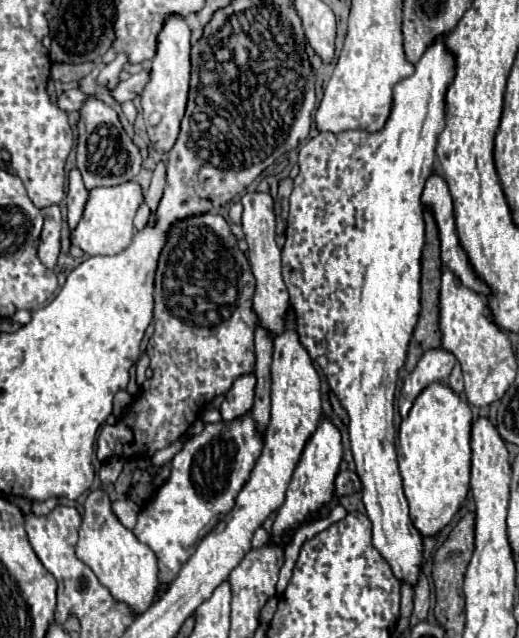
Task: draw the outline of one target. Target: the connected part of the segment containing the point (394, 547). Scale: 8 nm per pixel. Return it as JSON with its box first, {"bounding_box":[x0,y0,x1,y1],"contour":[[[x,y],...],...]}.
{"bounding_box":[282,39,454,585],"contour":[[[438,39],[434,45],[426,49],[422,59],[416,63],[414,75],[406,77],[394,87],[394,105],[390,119],[386,127],[378,133],[364,133],[364,131],[342,131],[342,133],[318,133],[314,139],[304,143],[300,147],[298,155],[298,167],[300,173],[294,179],[294,191],[290,195],[290,215],[288,215],[288,227],[286,227],[286,243],[282,247],[282,275],[290,293],[290,307],[294,307],[296,313],[296,331],[300,337],[302,347],[308,351],[310,359],[316,361],[324,375],[328,377],[330,389],[336,393],[340,399],[342,407],[350,415],[350,445],[352,445],[352,455],[356,463],[356,473],[362,481],[362,495],[364,495],[364,507],[366,515],[372,521],[372,543],[380,551],[380,555],[390,563],[394,575],[400,581],[408,581],[416,585],[418,573],[420,573],[420,561],[422,561],[422,535],[416,531],[416,527],[410,523],[408,517],[408,501],[402,491],[402,479],[398,471],[398,461],[396,461],[396,429],[394,429],[394,393],[396,393],[396,381],[398,381],[398,371],[406,361],[406,351],[408,343],[412,337],[412,331],[418,321],[420,313],[420,255],[422,255],[422,245],[424,245],[424,217],[422,217],[422,205],[420,205],[420,193],[424,189],[424,183],[428,175],[432,173],[432,163],[434,163],[434,149],[436,149],[436,137],[444,129],[444,93],[446,87],[450,85],[450,79],[454,77],[454,57],[446,51],[444,39]]]}

